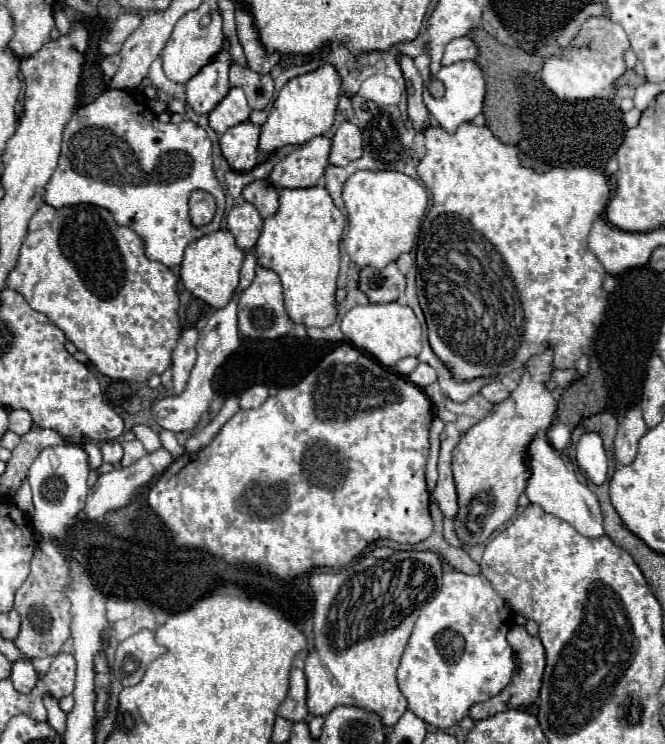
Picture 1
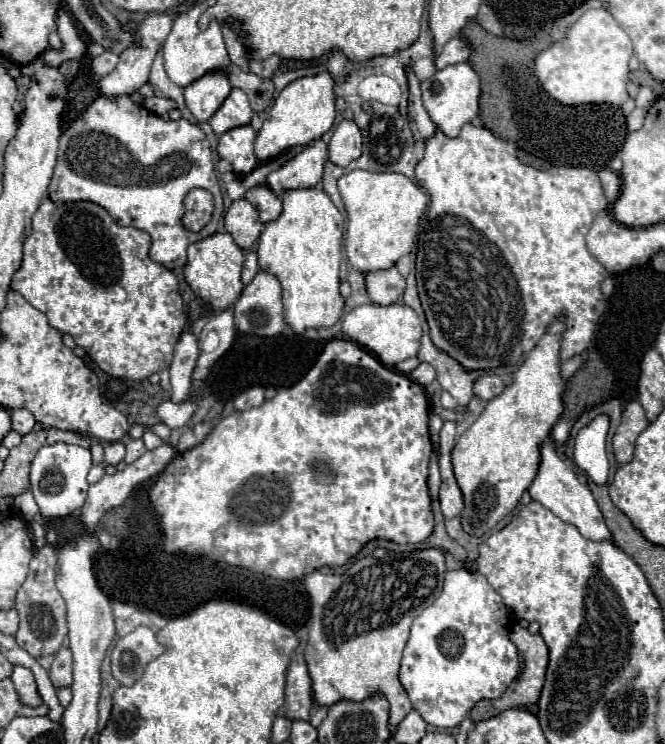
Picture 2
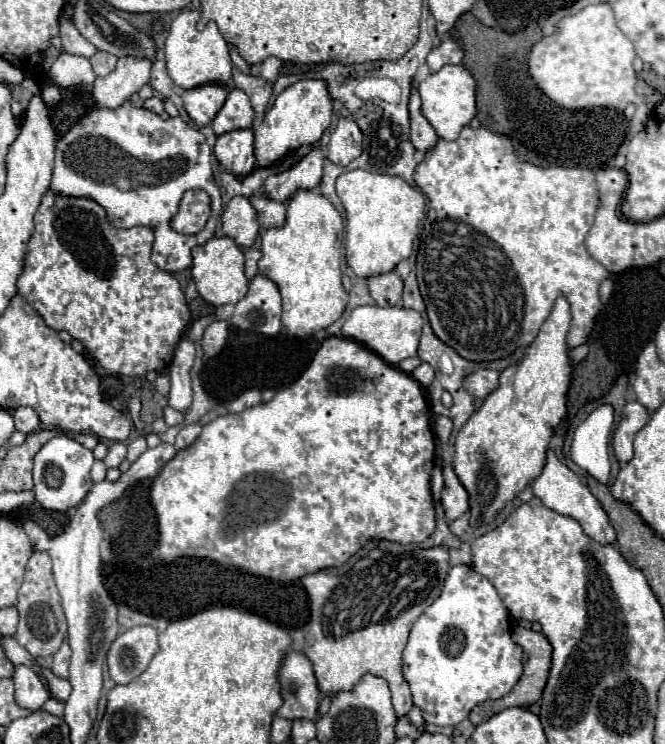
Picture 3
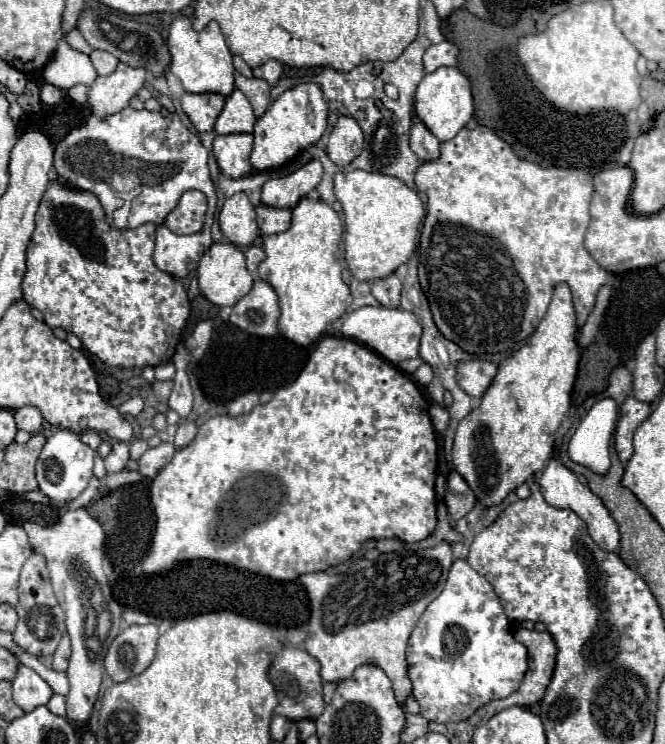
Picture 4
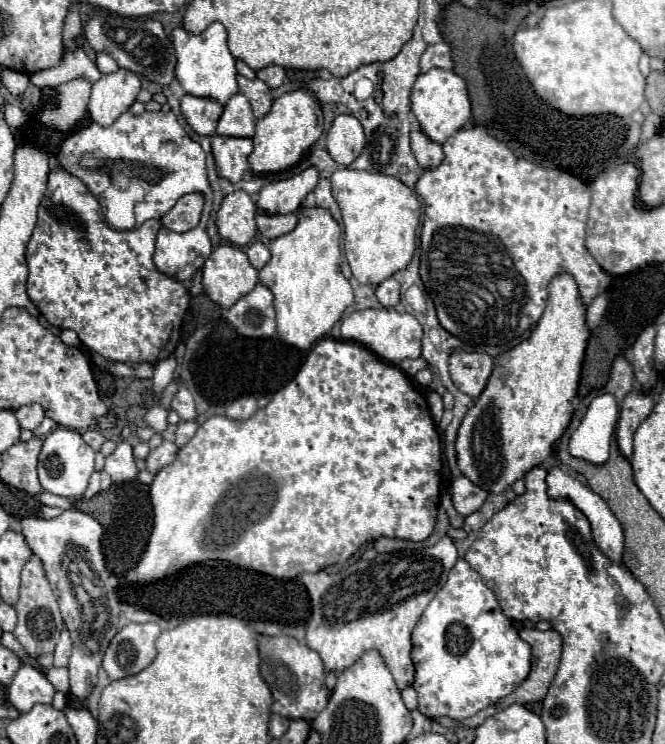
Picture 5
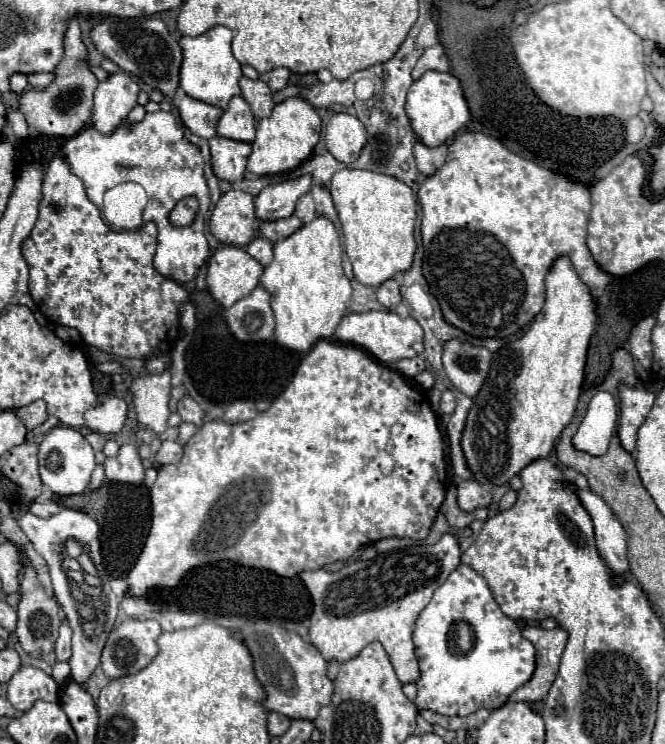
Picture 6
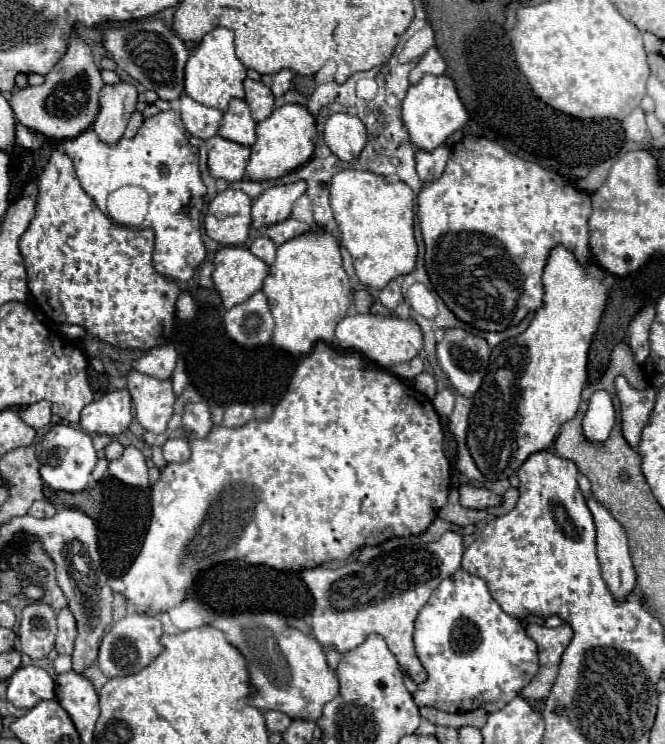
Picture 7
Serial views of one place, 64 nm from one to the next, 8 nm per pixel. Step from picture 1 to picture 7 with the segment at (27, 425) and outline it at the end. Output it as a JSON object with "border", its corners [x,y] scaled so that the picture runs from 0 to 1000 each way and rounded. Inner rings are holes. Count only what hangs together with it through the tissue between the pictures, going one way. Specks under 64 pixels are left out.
{"border":[[[63,538],[63,540],[54,540],[48,546],[42,546],[36,554],[33,554],[33,562],[54,578],[60,575],[69,575],[75,570],[75,559],[78,559],[78,543]]]}

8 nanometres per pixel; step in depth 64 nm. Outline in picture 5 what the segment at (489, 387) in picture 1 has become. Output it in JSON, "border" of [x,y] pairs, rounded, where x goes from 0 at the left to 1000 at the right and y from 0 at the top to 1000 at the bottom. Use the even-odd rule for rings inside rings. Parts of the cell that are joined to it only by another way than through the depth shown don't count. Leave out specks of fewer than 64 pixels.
{"border":[[[683,468],[674,481],[674,497],[689,524],[716,535],[728,524],[740,500],[740,478],[731,473],[701,473],[695,468]]]}

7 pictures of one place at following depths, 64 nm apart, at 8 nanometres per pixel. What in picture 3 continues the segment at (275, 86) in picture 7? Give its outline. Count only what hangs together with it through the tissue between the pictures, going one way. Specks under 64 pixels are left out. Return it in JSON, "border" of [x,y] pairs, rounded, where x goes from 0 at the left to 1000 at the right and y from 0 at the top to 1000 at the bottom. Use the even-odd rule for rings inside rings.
{"border":[[[403,78],[394,86],[382,86],[379,89],[379,99],[391,102],[391,105],[400,105],[403,110],[412,110],[418,105],[421,89],[424,89],[424,83],[418,78]]]}

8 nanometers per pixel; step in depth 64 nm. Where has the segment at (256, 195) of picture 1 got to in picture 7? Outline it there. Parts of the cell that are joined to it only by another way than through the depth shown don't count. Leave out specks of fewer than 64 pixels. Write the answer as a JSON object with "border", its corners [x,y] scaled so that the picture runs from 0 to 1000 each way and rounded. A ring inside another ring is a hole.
{"border":[[[433,293],[433,296],[421,298],[421,301],[412,301],[412,304],[400,306],[400,315],[421,331],[421,328],[427,328],[430,323],[436,323],[439,317],[445,320],[445,317],[454,317],[454,315],[460,315],[460,312],[466,312],[466,309],[469,309],[469,306],[466,306],[460,298],[448,298],[448,296]]]}

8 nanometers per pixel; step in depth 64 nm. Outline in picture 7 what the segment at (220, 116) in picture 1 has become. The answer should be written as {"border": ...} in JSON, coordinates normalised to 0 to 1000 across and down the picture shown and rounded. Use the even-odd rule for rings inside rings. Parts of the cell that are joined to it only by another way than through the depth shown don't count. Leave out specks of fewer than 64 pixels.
{"border":[[[352,132],[346,137],[343,151],[334,159],[331,183],[340,188],[349,188],[355,194],[364,194],[364,196],[379,196],[385,188],[382,172],[385,172],[385,164],[376,156],[373,140],[361,132]]]}

